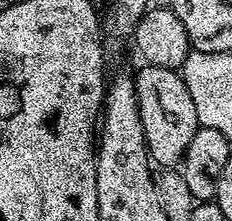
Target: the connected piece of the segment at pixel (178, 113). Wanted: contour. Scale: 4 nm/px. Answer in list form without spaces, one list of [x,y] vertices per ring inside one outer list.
[[[143,64],[141,68],[139,73],[133,74],[133,78],[140,107],[140,123],[144,123],[144,139],[150,152],[150,160],[158,167],[177,166],[188,151],[188,143],[192,143],[192,135],[196,135],[196,131],[200,128],[196,115],[196,103],[192,103],[192,95],[179,70],[147,64]]]

